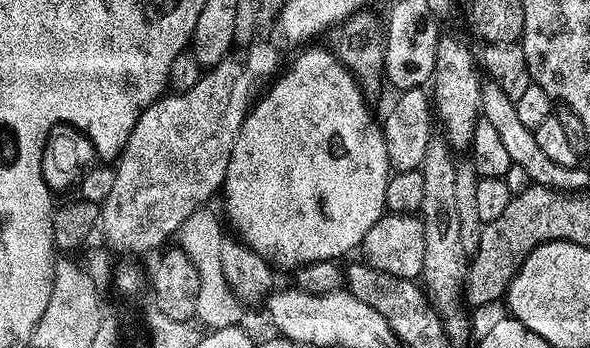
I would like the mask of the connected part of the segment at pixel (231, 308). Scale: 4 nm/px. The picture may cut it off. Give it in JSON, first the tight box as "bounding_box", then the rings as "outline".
{"bounding_box":[177,207,245,331],"outline":[[[204,207],[193,211],[185,223],[181,223],[177,234],[178,248],[193,259],[193,267],[197,267],[197,279],[201,281],[201,291],[197,291],[197,311],[195,317],[204,330],[214,331],[225,327],[240,327],[244,324],[243,312],[245,306],[225,279],[225,271],[221,267],[221,243],[225,230],[219,226],[219,217],[211,210]]]}

